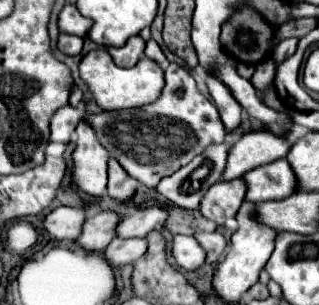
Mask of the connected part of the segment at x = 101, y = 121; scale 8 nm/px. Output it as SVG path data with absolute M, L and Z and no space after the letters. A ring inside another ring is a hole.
M168 64L164 76L164 94L156 102L136 110L88 114L82 106L70 104L56 110L50 120L50 140L68 144L76 124L80 120L88 120L110 156L122 162L124 170L128 170L128 174L140 180L144 186L156 188L164 176L174 174L180 166L186 166L208 144L220 144L226 138L226 128L218 116L216 106L200 94L190 72L178 64Z

